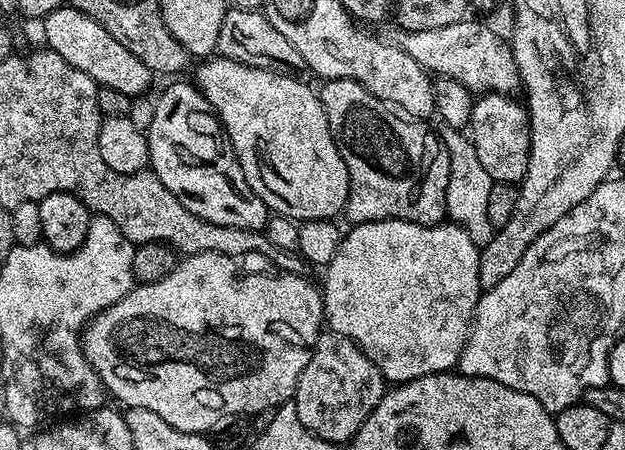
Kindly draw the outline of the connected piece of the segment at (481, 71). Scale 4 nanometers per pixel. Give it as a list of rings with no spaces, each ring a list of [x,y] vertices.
[[[473,17],[462,19],[456,25],[444,25],[444,29],[403,31],[396,42],[427,73],[460,81],[469,91],[513,96],[514,90],[519,90],[518,66],[509,42],[502,40],[488,24],[477,23]]]

